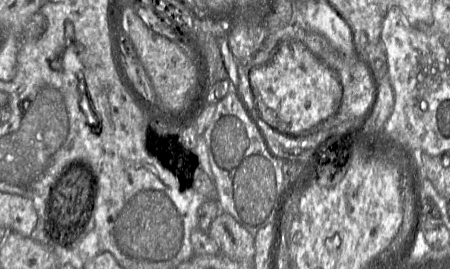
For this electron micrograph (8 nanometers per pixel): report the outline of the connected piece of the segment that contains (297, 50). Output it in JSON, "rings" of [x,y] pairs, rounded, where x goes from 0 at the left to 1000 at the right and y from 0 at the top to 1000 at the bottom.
{"rings":[[[624,152],[593,234],[558,257],[553,305],[580,439],[642,506],[680,494],[744,431],[760,379],[744,268],[664,152]]]}

